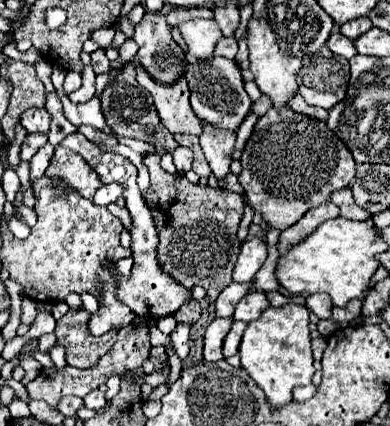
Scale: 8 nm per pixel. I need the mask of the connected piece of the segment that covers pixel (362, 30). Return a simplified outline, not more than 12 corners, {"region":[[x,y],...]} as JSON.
{"region":[[369,17],[341,25],[341,33],[351,41],[365,35],[373,23]]}

